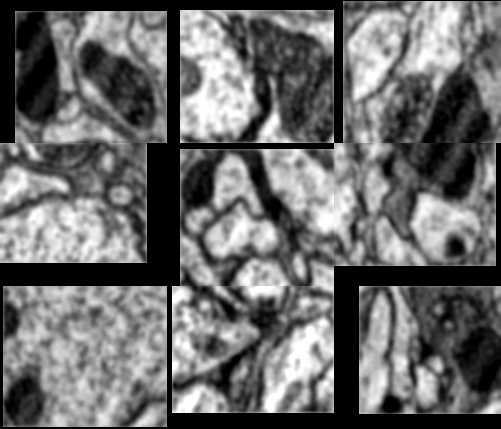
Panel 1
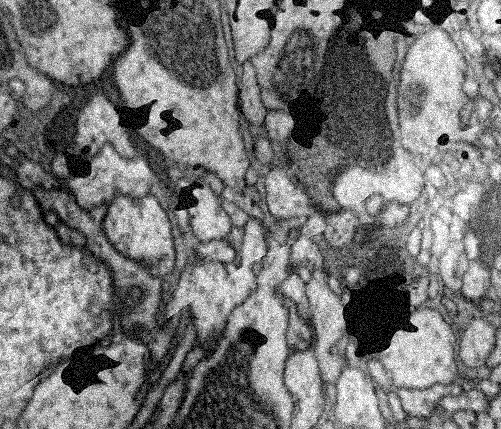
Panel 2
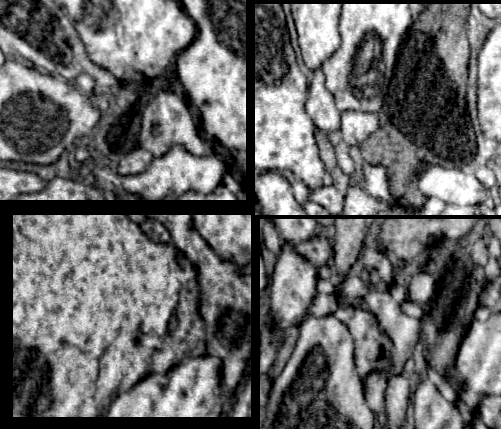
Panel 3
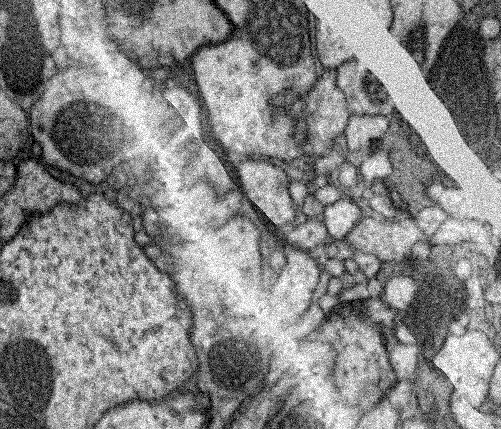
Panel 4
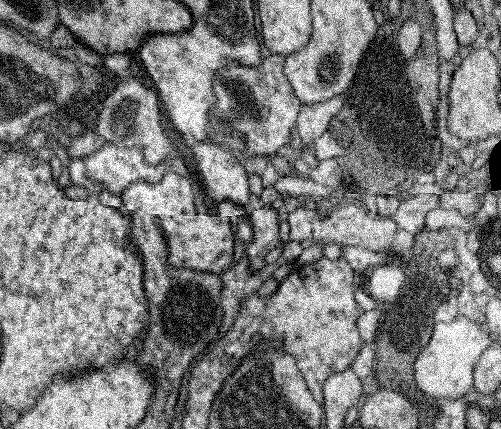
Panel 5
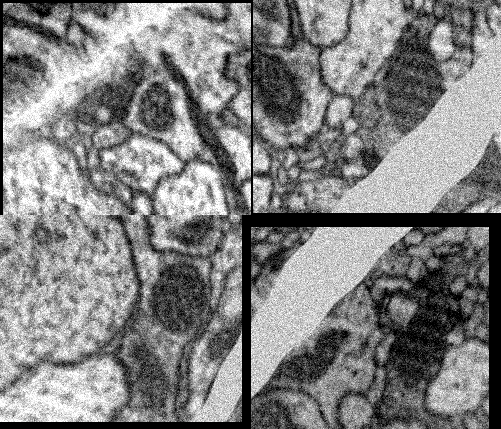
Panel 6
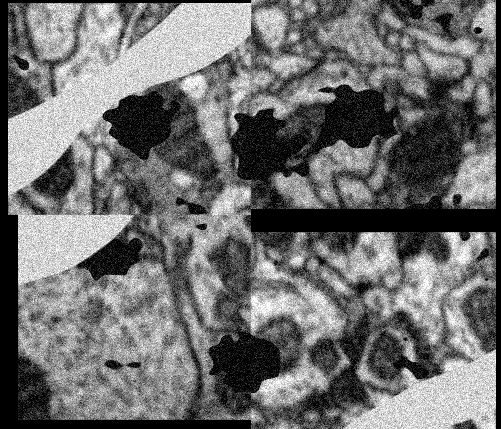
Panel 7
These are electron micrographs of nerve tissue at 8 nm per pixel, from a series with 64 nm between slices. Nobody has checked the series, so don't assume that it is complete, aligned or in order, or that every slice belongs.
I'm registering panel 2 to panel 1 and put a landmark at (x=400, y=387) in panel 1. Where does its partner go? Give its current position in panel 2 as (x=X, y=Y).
(x=303, y=313)

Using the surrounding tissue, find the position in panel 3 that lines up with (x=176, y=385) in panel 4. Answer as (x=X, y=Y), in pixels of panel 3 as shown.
(x=181, y=361)

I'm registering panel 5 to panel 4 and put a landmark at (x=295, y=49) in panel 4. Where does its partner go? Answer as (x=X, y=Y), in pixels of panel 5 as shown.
(x=245, y=36)

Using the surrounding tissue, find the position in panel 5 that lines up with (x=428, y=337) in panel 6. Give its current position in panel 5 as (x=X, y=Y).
(x=417, y=314)

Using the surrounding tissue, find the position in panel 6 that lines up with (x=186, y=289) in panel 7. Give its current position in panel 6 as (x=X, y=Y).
(x=135, y=218)

